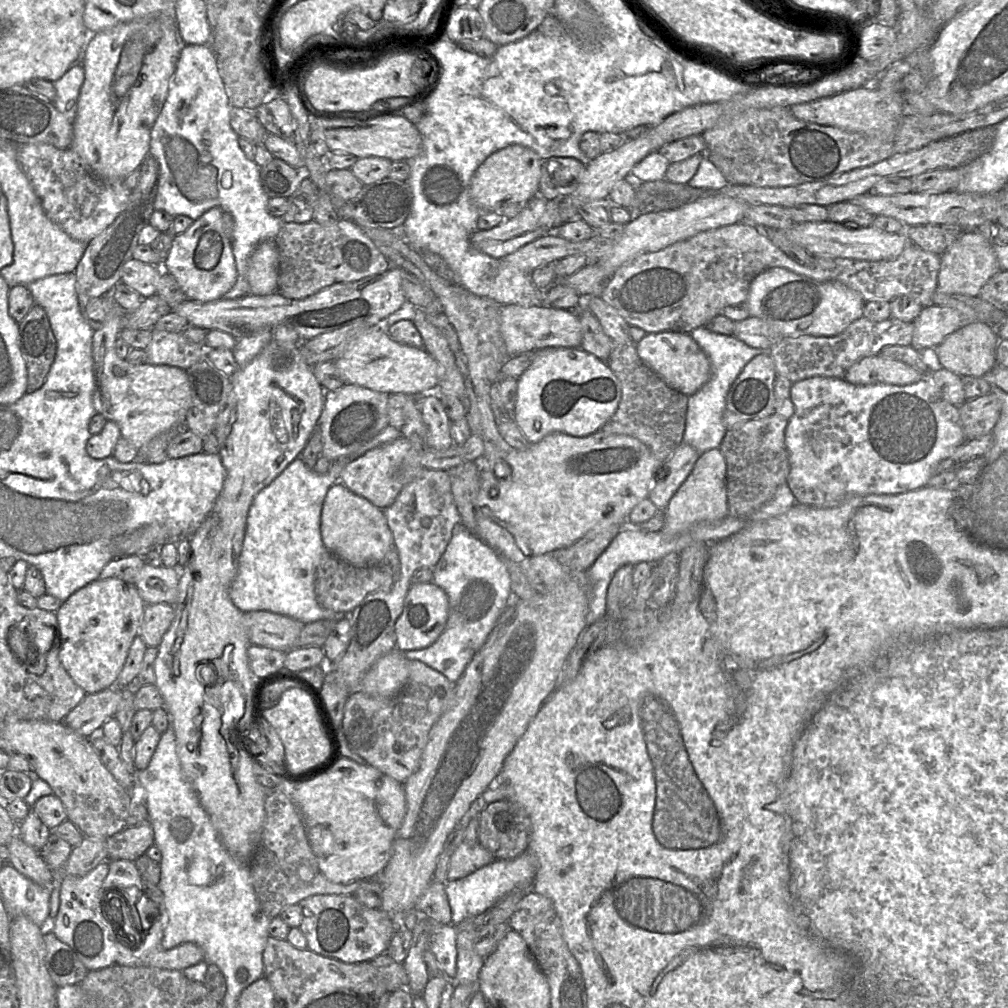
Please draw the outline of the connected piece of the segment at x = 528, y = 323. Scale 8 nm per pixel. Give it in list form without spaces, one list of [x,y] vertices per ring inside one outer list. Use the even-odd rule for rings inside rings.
[[[502,305],[500,319],[501,333],[510,357],[545,348],[580,348],[582,342],[581,324],[575,310]]]

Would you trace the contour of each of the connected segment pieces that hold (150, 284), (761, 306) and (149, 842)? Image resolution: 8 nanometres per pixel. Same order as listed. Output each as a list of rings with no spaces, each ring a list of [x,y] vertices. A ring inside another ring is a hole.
[[[131,259],[122,269],[121,282],[144,297],[156,294],[161,269],[141,261]]]
[[[774,267],[774,268],[765,270],[752,280],[752,282],[750,283],[747,303],[748,303],[748,308],[749,308],[749,315],[751,317],[757,317],[765,321],[769,325],[770,329],[774,332],[774,337],[776,338],[798,337],[798,336],[803,336],[803,335],[818,336],[818,337],[819,336],[823,336],[823,337],[836,336],[840,334],[843,330],[845,330],[854,321],[858,320],[859,318],[863,316],[863,308],[865,305],[864,299],[856,291],[842,284],[841,282],[838,282],[838,281],[819,282],[819,281],[810,279],[806,276],[791,272],[782,267]]]
[[[150,820],[140,825],[124,828],[106,839],[108,861],[129,860],[135,862],[154,844],[154,832]]]

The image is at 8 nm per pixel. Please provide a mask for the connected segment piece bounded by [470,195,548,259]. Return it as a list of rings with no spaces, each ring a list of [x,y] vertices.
[[[539,195],[534,196],[522,205],[516,217],[489,230],[476,230],[470,237],[471,246],[492,258],[501,259],[542,237],[547,234],[541,225],[547,202]]]

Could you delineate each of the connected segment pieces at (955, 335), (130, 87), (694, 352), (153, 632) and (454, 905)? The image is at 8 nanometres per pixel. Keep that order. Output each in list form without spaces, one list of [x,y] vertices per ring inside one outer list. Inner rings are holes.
[[[973,322],[947,336],[936,348],[942,368],[960,377],[985,378],[997,365],[996,351],[999,343],[997,329],[981,322]]]
[[[176,14],[175,19],[137,19],[89,35],[78,61],[84,68],[84,82],[78,97],[70,149],[100,178],[124,180],[140,168],[149,155],[151,130],[165,104],[169,81],[182,45],[176,25]]]
[[[648,333],[636,344],[636,351],[645,365],[660,376],[670,387],[686,396],[696,393],[710,378],[709,359],[690,336],[690,333]]]
[[[146,604],[138,635],[147,647],[159,646],[174,616],[174,607],[170,604]]]
[[[524,851],[513,859],[494,860],[461,879],[448,880],[445,891],[452,912],[452,924],[457,925],[484,913],[513,891],[525,893],[531,888],[536,869],[536,859]]]

